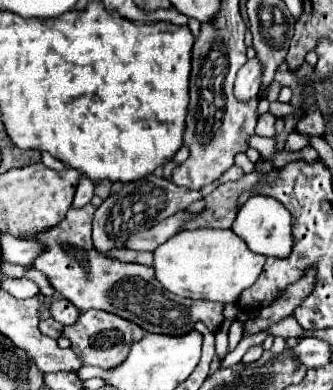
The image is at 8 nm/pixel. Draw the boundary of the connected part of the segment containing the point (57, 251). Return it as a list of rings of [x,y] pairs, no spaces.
[[[87,204],[83,208],[71,206],[69,214],[65,216],[65,220],[61,220],[61,224],[57,224],[57,228],[49,228],[49,232],[41,232],[41,236],[33,238],[45,246],[33,260],[33,268],[41,270],[49,278],[57,294],[67,298],[81,312],[89,308],[105,310],[135,322],[145,332],[179,336],[191,332],[197,320],[203,320],[215,332],[219,330],[223,322],[223,304],[189,300],[169,294],[169,290],[161,288],[159,280],[153,276],[151,266],[119,262],[117,258],[109,258],[105,252],[97,252],[91,240],[93,212],[93,204]]]

